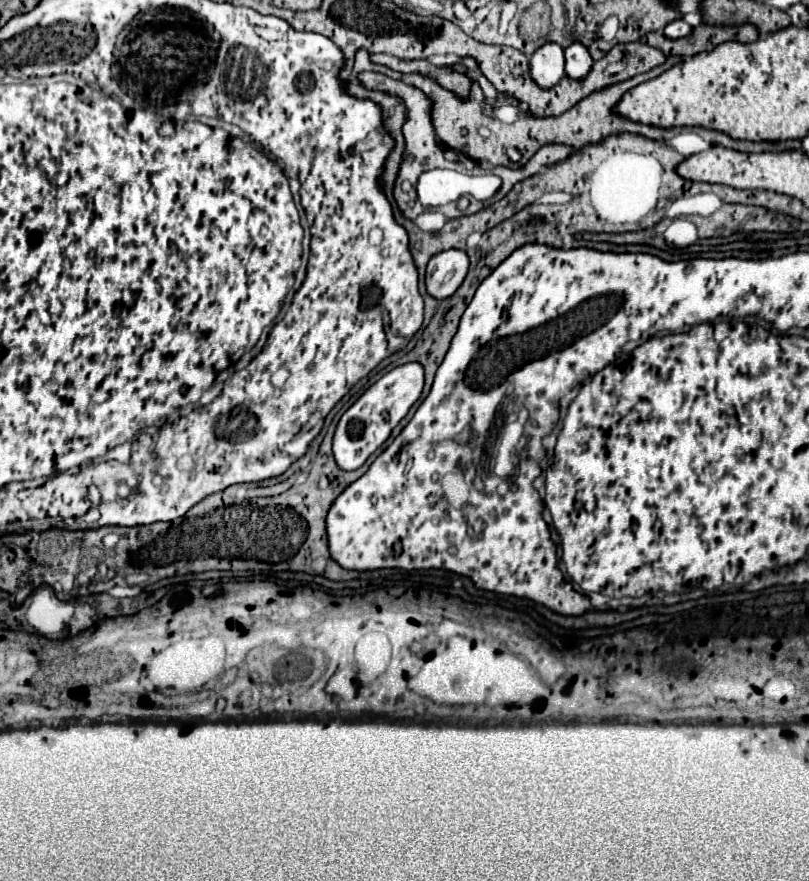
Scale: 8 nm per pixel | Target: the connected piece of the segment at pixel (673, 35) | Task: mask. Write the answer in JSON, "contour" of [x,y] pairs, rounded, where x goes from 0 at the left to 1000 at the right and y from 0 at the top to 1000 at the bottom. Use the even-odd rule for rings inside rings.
{"contour":[[[836,22],[836,24],[826,26],[818,37],[821,37],[826,44],[841,44],[841,42],[850,42],[850,40],[855,37],[855,31],[853,31],[848,24]]]}

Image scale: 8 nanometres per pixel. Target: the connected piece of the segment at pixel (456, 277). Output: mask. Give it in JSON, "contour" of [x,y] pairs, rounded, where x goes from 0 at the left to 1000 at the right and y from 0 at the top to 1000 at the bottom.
{"contour":[[[554,283],[536,289],[527,305],[529,333],[546,342],[564,333],[578,310],[578,289],[569,283]]]}

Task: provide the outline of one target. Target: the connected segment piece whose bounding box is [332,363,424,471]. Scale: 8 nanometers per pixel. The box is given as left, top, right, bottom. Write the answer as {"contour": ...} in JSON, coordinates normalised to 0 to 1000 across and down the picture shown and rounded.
{"contour":[[[502,412],[467,430],[418,478],[413,491],[413,521],[420,532],[443,532],[480,496],[507,462],[517,455],[524,439],[524,419],[519,412]]]}

